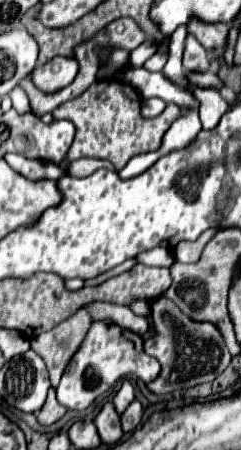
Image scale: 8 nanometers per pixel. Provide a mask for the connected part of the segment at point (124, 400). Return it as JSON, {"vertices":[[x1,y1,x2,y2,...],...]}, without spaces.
{"vertices":[[124,381,122,387,120,387,120,391,118,391,116,397,114,397,114,407,116,407,116,411,122,415,122,411,126,411,126,407,128,407,132,401,134,401,134,389,132,389,130,381]]}

